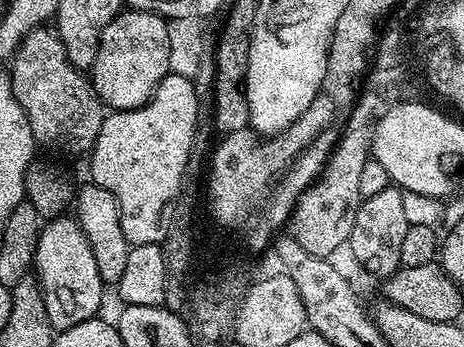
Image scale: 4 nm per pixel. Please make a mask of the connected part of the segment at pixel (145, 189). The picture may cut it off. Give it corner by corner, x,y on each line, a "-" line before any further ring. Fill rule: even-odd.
175,74
164,77
156,93
141,108
126,112
109,111
102,122
102,130
91,150
91,183
110,190
118,202
122,218
122,234
133,244
160,244
164,239
165,219
169,209
177,203
180,183
192,156
192,143
196,140
196,123
200,120
200,96
197,85

